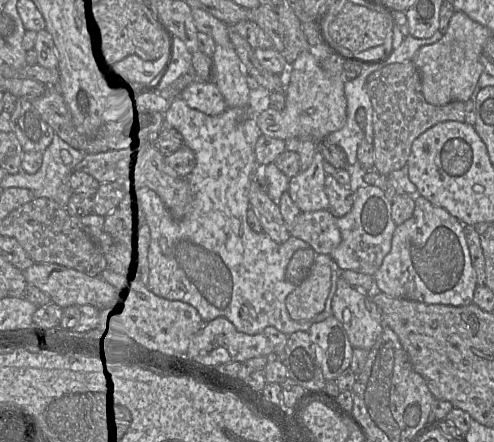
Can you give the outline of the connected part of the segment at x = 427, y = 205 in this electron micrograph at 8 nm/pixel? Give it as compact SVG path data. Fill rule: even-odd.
M416 195L414 201L413 215L396 227L391 250L373 276L375 290L393 298L425 304L465 306L472 303L478 283L464 224L421 195Z

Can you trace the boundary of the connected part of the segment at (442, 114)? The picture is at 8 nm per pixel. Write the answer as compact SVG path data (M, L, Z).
M411 60L389 64L373 72L366 81L373 108L374 169L389 175L407 165L414 140L432 126L445 121L465 121L465 103L434 106L425 101L420 74Z

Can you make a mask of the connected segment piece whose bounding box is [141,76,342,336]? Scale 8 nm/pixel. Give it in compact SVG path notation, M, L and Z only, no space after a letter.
M249 76L248 86L250 93L247 105L227 108L217 116L210 116L189 107L181 97L176 97L170 102L165 113L166 128L173 128L182 135L184 145L195 153L196 165L184 178L190 185L192 202L190 211L180 221L171 217L162 200L154 193L141 192L147 223L151 231L151 292L167 300L190 304L198 311L204 323L218 317L225 317L239 332L245 334L262 333L264 328L273 326L289 336L297 331L308 332L312 324L333 316L332 299L342 271L333 269L330 293L326 299L325 308L320 314L306 321L295 321L289 316L285 300L296 286L286 279L286 268L297 250L310 248L310 245L293 236L290 236L285 243L278 244L264 231L254 232L248 224L249 191L251 182L256 179L257 167L261 167L263 179L267 183L267 195L278 206L282 194L288 191L290 181L278 169L275 162L266 166L259 166L257 163L256 142L263 135L257 119L263 111L270 107L271 92Z

